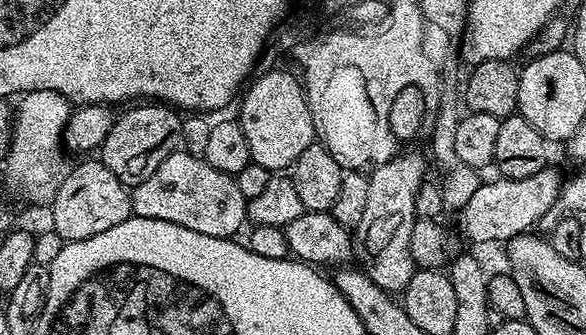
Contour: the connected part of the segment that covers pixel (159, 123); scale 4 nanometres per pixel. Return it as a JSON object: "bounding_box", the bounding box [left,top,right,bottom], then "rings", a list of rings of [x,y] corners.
{"bounding_box":[98,102,181,186],"rings":[[[140,102],[125,107],[124,110],[121,116],[119,113],[113,119],[110,130],[98,149],[98,159],[114,173],[114,178],[123,184],[135,186],[146,182],[146,178],[158,170],[158,165],[181,147],[181,113],[163,102]]]}

